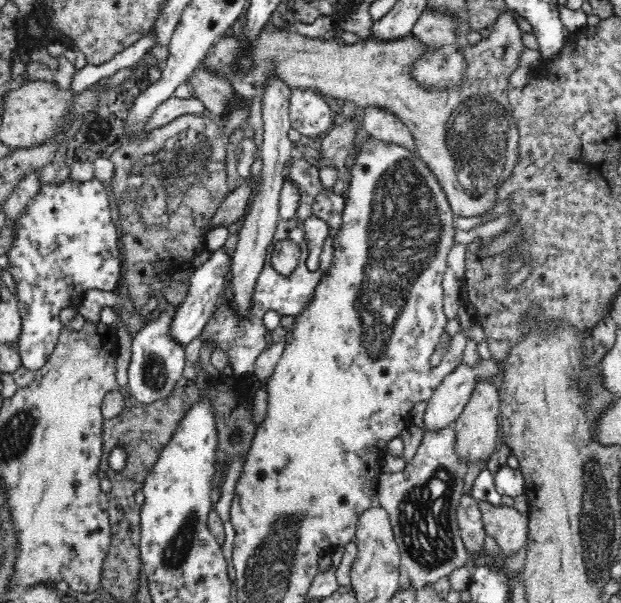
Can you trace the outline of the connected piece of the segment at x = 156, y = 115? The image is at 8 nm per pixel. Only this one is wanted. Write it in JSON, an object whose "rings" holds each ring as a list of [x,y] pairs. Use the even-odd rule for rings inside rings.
{"rings":[[[174,95],[157,105],[156,111],[149,117],[145,133],[156,127],[164,127],[180,116],[202,114],[206,109],[203,101],[193,95],[190,99],[178,99]]]}

